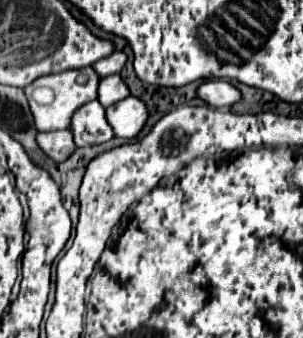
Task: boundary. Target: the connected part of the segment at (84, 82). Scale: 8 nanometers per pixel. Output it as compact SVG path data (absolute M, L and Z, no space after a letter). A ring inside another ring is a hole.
M87 66L87 68L79 68L79 70L65 70L65 72L59 72L59 74L49 74L49 76L41 76L37 78L33 84L29 84L29 88L25 88L25 94L29 98L29 104L31 104L31 112L35 116L35 124L37 124L37 130L39 132L51 132L51 130L65 130L71 126L71 118L73 114L85 106L87 102L91 100L97 100L97 88L99 88L99 76L97 72ZM39 86L49 86L55 90L55 100L53 104L49 106L41 106L33 100L33 90L39 88Z

